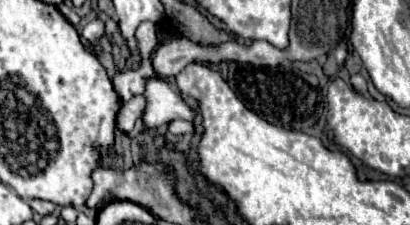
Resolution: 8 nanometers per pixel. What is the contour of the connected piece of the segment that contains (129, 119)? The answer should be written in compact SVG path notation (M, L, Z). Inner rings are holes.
M136 95L128 103L122 103L122 107L118 111L118 121L116 121L118 129L124 133L132 131L134 123L142 117L144 109L146 109L146 97L144 95Z

